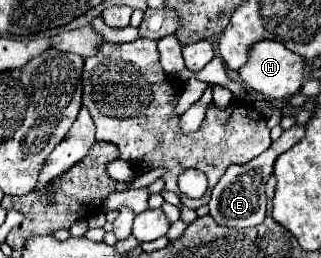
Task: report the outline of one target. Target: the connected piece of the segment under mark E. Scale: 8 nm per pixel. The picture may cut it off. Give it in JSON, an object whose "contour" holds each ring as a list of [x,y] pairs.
{"contour":[[[294,125],[292,129],[286,129],[282,133],[282,137],[278,141],[274,141],[270,145],[270,149],[266,149],[262,155],[258,155],[256,159],[248,161],[246,165],[230,165],[224,173],[224,177],[216,183],[214,191],[212,191],[212,199],[208,203],[210,207],[210,215],[214,217],[214,221],[218,225],[226,225],[226,227],[236,227],[236,229],[244,229],[244,227],[256,227],[264,221],[264,213],[266,213],[266,181],[272,175],[274,169],[274,161],[278,159],[278,155],[282,155],[284,151],[288,151],[294,143],[298,143],[304,137],[304,127]]]}

